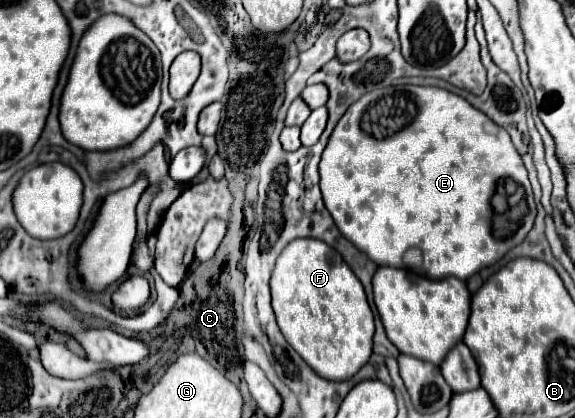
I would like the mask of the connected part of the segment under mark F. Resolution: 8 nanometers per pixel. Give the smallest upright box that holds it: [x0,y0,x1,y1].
[271,238,375,380]

